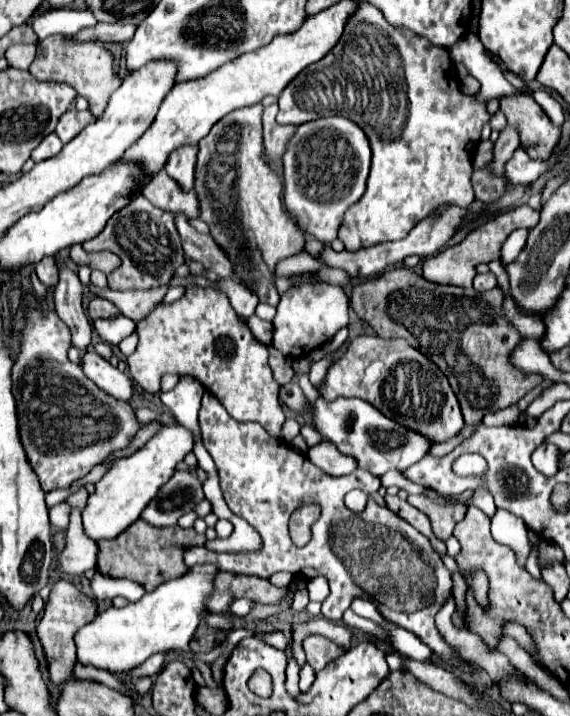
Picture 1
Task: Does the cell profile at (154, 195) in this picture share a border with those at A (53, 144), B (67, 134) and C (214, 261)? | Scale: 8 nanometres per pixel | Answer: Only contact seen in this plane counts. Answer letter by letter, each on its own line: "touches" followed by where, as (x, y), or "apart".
A: apart
B: apart
C: touches (183, 213)

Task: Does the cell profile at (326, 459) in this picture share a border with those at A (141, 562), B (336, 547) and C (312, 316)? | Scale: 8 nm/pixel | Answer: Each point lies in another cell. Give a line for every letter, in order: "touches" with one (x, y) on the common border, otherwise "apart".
A: apart
B: touches (324, 471)
C: apart

